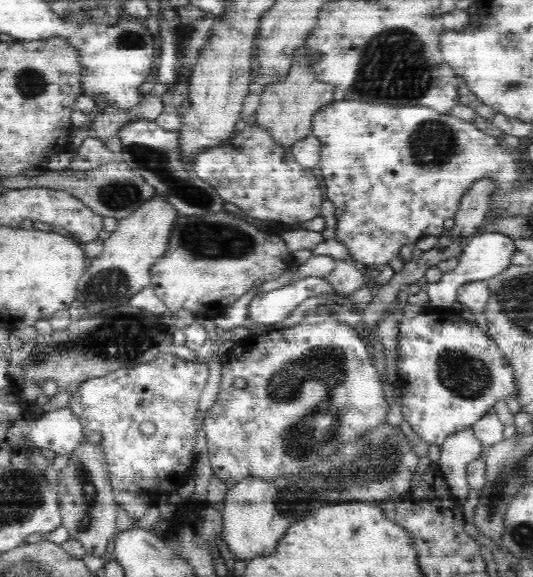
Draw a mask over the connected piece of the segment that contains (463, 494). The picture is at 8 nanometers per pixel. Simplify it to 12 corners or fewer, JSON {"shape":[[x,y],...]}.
{"shape":[[472,428],[448,435],[438,464],[450,496],[464,504],[468,465],[481,457]]}

